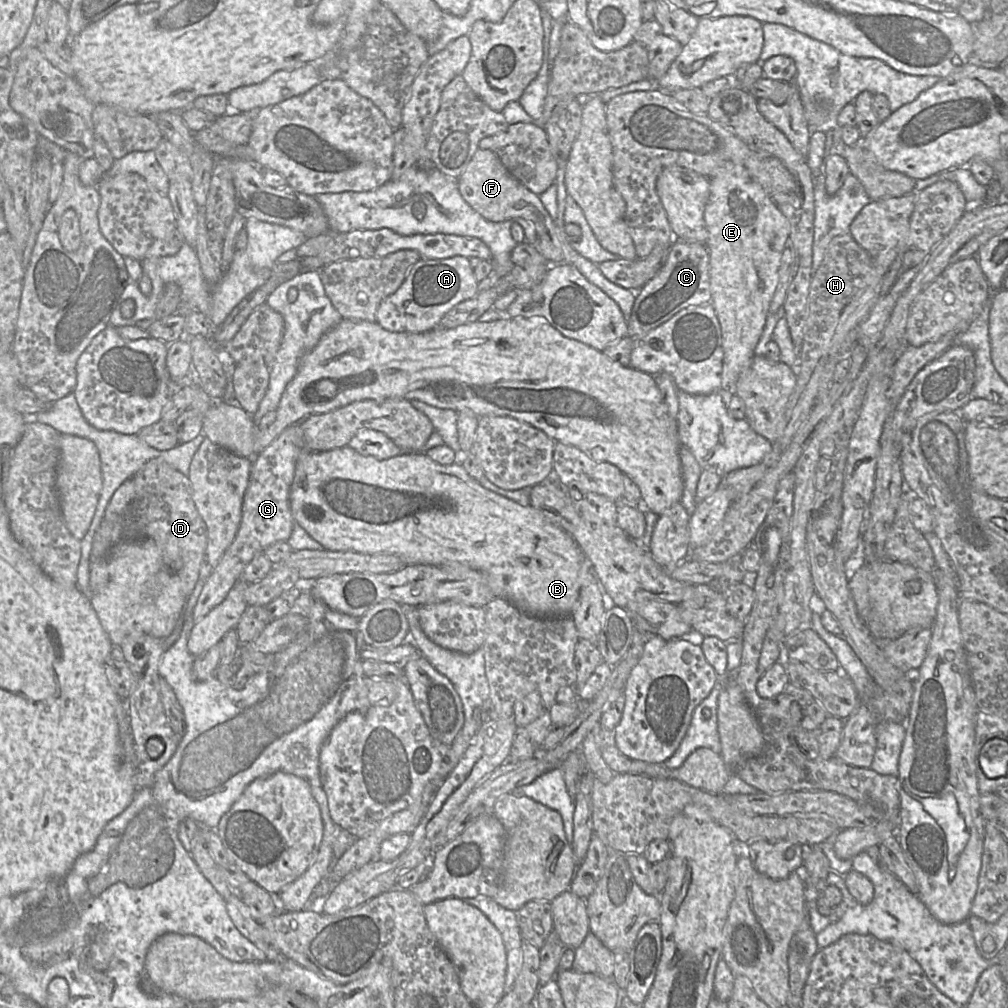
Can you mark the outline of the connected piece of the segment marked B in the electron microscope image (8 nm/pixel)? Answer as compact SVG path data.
M350 446L327 451L302 452L297 459L295 475L290 488L290 506L294 524L303 528L326 550L354 551L364 554L394 554L406 565L466 565L486 575L495 598L506 599L523 612L536 617L571 614L579 598L580 570L586 561L589 562L575 539L563 528L554 524L543 512L532 506L520 505L484 488L467 473L462 463L441 465L428 457L426 453L402 454L384 460L373 456L364 456Z

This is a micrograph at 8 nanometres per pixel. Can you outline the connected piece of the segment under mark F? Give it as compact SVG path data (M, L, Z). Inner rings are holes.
M478 149L464 173L457 179L463 199L481 216L492 222L502 222L514 218L531 221L537 232L538 251L553 264L566 263L556 225L543 206L538 195L516 180L502 164L496 153Z

